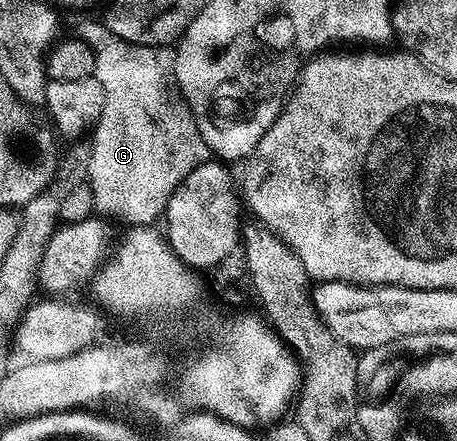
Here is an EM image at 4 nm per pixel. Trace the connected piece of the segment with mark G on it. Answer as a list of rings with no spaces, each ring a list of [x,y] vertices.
[[[80,20],[77,22],[74,30],[75,37],[83,39],[95,54],[95,72],[93,77],[102,84],[104,90],[103,108],[99,114],[99,120],[95,123],[91,135],[91,154],[90,160],[87,162],[87,185],[91,188],[93,209],[103,217],[111,218],[116,216],[123,218],[128,226],[144,226],[155,225],[162,217],[165,208],[168,206],[169,198],[176,190],[178,184],[185,178],[194,168],[206,162],[212,154],[208,145],[205,144],[200,131],[197,128],[197,122],[193,118],[193,114],[189,110],[189,106],[184,97],[177,88],[176,73],[174,72],[174,64],[176,63],[176,51],[171,45],[167,46],[150,46],[136,45],[133,42],[122,40],[120,37],[114,36],[112,32],[104,25],[103,21],[96,20]]]

